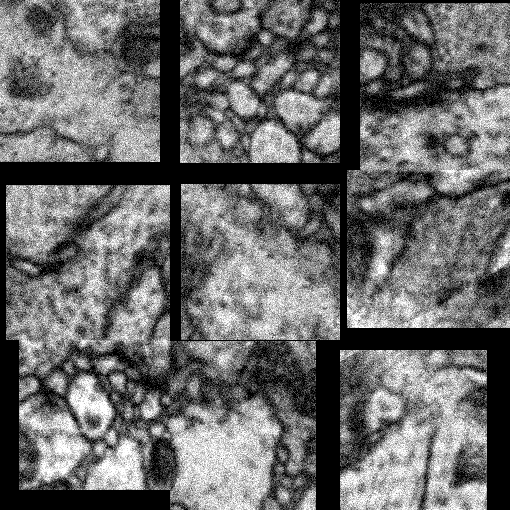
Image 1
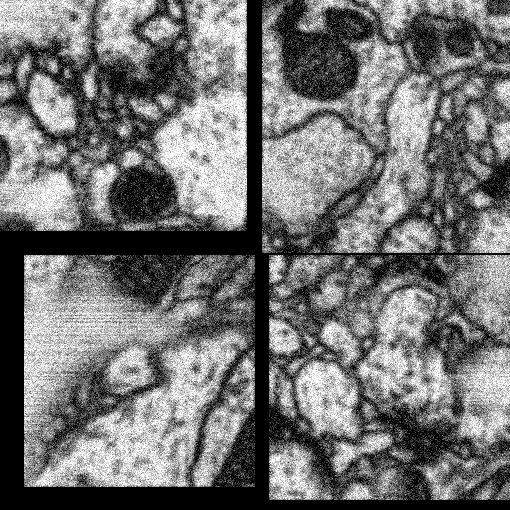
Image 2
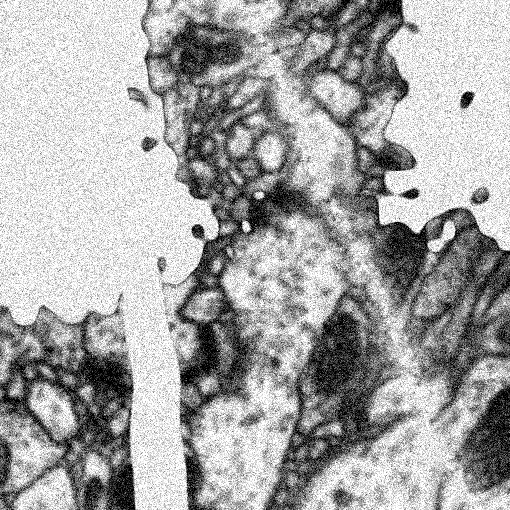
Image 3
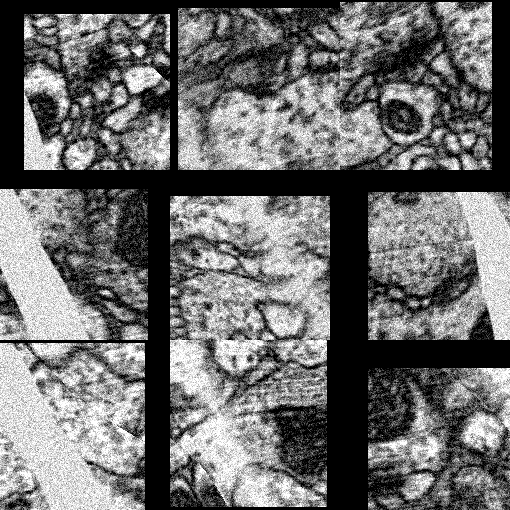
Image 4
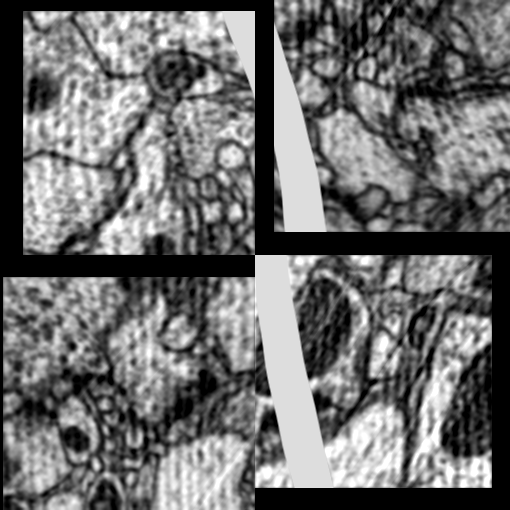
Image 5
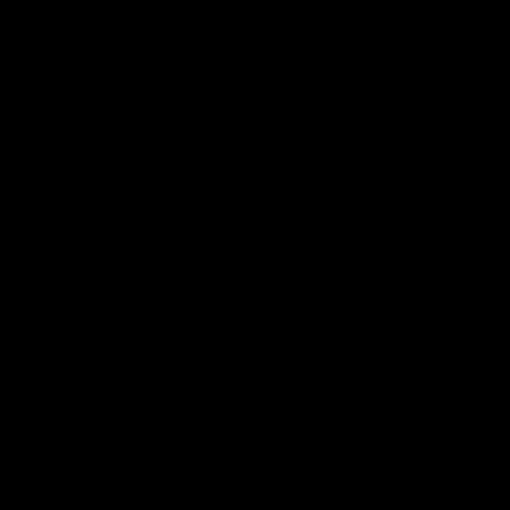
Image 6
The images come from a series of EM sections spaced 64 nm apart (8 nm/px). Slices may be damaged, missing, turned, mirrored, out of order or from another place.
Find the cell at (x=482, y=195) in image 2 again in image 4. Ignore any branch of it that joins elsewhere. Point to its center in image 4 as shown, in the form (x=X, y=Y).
(x=143, y=79)

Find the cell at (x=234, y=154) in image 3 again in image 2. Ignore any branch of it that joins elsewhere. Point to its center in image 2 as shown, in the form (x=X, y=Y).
(x=477, y=123)

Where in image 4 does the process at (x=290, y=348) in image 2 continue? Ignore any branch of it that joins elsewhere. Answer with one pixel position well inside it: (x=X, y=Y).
(x=283, y=322)

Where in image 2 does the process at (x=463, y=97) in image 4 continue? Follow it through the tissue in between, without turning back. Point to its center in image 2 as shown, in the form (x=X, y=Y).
(x=126, y=130)

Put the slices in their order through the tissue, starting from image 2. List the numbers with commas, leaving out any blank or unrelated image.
2, 3, 1, 5, 4

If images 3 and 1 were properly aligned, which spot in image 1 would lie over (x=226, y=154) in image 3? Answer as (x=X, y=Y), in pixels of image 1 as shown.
(x=187, y=135)

